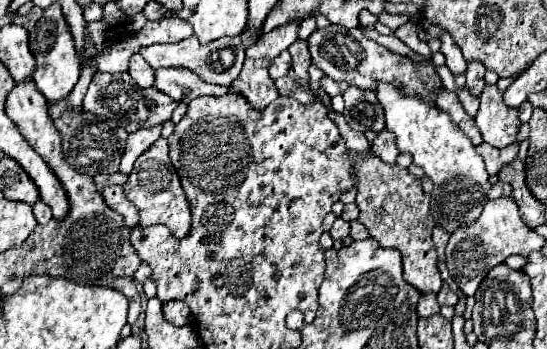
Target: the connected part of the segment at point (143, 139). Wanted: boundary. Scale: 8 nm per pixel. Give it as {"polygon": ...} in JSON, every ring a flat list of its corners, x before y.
{"polygon":[[163,126,141,128,141,130,129,134,127,148,125,148,125,154,121,158,121,170,119,172,123,172,123,174,129,174,131,172,131,168,133,168,135,160,141,156,141,152,149,150,155,144,155,140,161,136,161,128]]}

